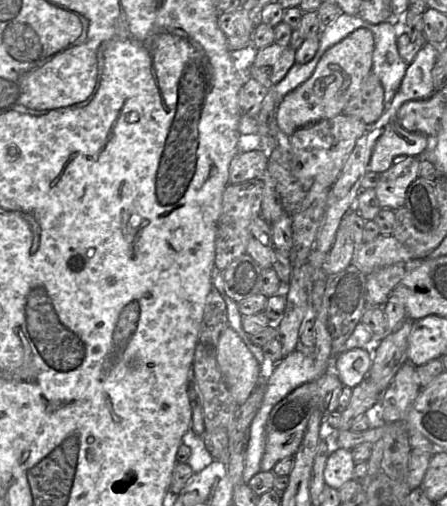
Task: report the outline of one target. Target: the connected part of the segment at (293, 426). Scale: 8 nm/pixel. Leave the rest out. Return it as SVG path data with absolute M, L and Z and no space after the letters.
M328 371L317 379L299 386L273 407L266 423L266 445L260 465L261 471L272 471L280 460L295 455L312 412L320 409L324 416L328 416L335 411L343 387L337 374Z

